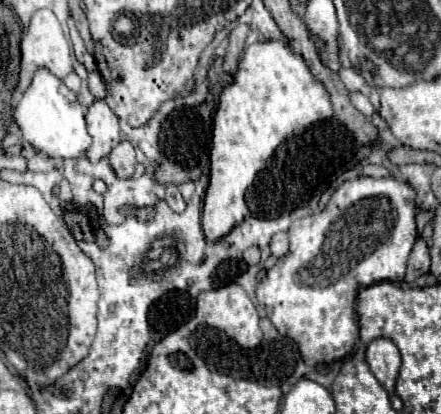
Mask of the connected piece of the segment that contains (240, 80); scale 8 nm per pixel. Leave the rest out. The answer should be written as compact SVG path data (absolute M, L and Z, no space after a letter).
M259 41L245 49L243 61L239 61L239 71L235 75L235 83L223 89L219 97L219 107L213 125L213 147L211 147L211 175L209 187L203 199L203 215L201 225L207 241L217 241L227 235L237 223L243 221L247 213L245 191L255 181L257 173L271 159L275 149L291 135L301 133L309 125L333 117L333 107L329 103L329 95L325 87L311 77L305 61L295 55L287 41Z

